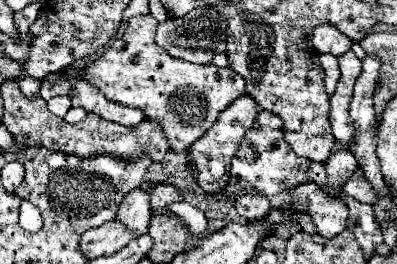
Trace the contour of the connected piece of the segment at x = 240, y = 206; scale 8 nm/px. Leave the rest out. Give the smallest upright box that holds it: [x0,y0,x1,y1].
[235,193,271,221]

